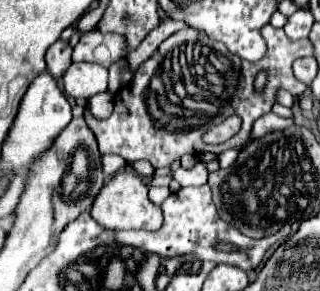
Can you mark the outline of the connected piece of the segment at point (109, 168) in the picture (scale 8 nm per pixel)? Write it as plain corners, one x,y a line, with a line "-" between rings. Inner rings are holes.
103,156
103,172
107,178
111,178
115,172
121,170
121,166
125,166
127,162
121,156

